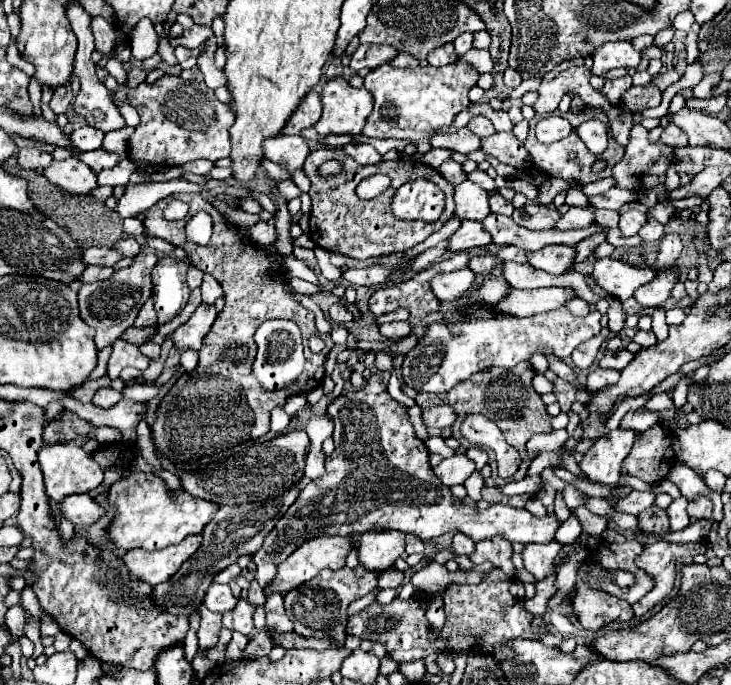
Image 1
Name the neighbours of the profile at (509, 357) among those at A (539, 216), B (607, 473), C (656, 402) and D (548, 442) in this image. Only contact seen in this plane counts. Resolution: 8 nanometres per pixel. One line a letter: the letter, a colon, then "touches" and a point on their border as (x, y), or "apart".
A: apart
B: apart
C: apart
D: apart

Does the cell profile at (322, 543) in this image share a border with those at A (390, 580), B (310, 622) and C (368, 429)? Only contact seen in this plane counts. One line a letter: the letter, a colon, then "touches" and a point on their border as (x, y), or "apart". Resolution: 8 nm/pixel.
A: apart
B: touches (313, 577)
C: touches (302, 544)

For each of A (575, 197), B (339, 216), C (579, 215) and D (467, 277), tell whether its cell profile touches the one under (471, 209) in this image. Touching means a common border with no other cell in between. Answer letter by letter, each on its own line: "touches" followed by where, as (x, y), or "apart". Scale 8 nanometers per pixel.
A: apart
B: touches (454, 201)
C: apart
D: apart

